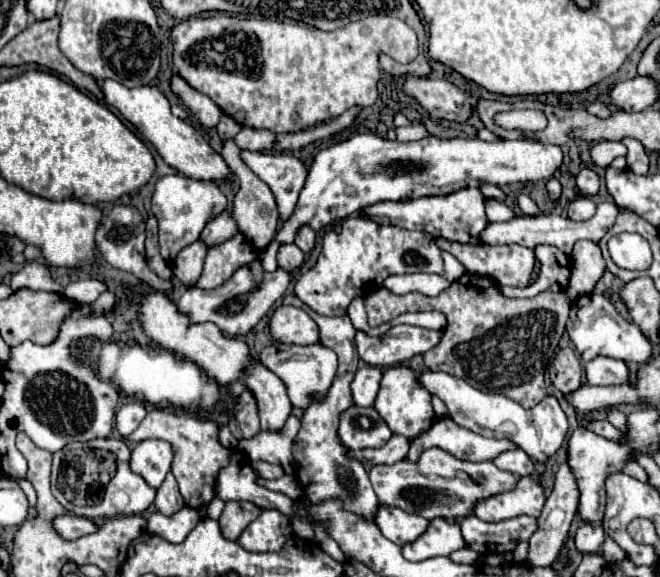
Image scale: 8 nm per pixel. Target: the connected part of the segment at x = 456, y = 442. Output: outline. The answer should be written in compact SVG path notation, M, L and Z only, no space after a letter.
M445 416L435 420L429 430L415 437L411 442L407 460L417 462L419 454L427 448L441 448L455 458L483 462L483 460L493 460L505 450L513 450L515 444L511 444L509 440L483 438L481 434L467 430L455 424L449 416Z

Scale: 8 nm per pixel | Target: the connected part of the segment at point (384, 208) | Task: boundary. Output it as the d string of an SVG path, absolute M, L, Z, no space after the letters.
M465 188L447 196L427 196L405 202L379 202L363 210L363 214L379 224L395 224L407 230L425 230L433 238L447 238L451 242L467 244L479 242L479 234L483 234L483 226L487 226L487 216L483 208L483 194L479 188Z

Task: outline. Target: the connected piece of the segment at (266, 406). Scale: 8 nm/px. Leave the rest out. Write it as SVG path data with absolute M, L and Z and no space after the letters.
M253 364L249 372L245 372L245 380L259 404L261 430L279 432L293 410L291 400L287 398L287 388L271 370L261 364Z

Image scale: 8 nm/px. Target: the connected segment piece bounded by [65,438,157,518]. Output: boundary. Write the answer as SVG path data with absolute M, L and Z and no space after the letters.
M115 438L91 440L91 442L87 442L87 446L99 446L103 450L115 452L115 456L117 456L117 476L107 484L105 498L103 498L101 504L93 504L93 506L65 506L65 508L69 508L69 512L85 516L85 518L113 518L113 516L123 516L123 514L141 514L141 512L145 512L153 504L157 490L147 486L147 482L143 482L143 478L139 478L139 474L135 474L129 468L131 448L123 440L115 440Z

